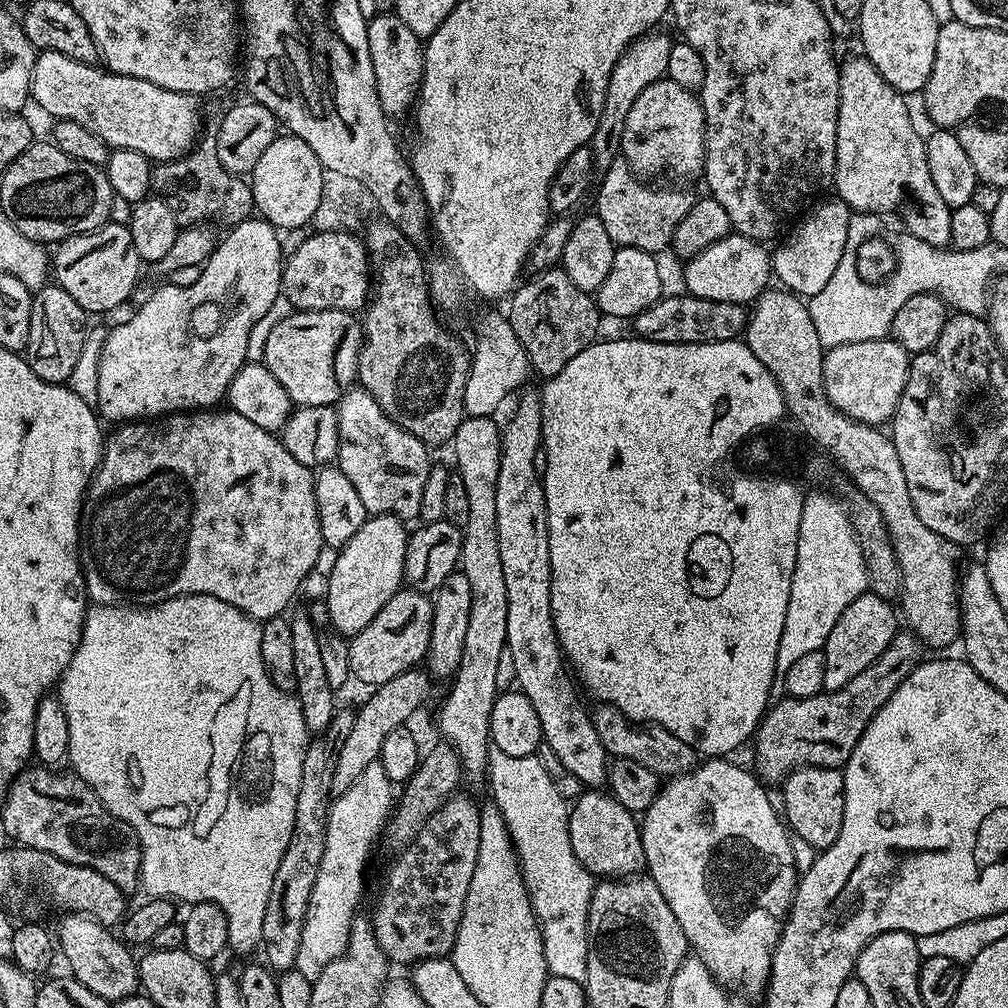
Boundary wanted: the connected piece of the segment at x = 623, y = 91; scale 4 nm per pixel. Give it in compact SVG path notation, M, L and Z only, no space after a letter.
M660 31L645 32L633 40L620 55L610 74L610 82L606 86L606 102L602 102L602 118L598 118L598 126L590 141L597 169L607 170L610 162L621 159L622 130L626 130L626 118L630 115L630 109L634 107L634 101L637 100L638 94L642 94L642 90L646 90L646 86L663 80L668 75L666 62L670 62L670 50L674 40Z

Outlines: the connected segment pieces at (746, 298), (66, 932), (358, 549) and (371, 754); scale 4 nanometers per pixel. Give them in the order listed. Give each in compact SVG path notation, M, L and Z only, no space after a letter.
M730 234L718 242L714 242L706 250L702 250L698 256L683 265L684 284L687 295L698 298L710 298L714 302L734 302L735 304L751 305L769 287L768 279L773 279L772 256L769 249L758 240L751 240L739 234Z
M83 914L61 917L60 925L54 928L54 940L62 960L64 956L68 963L71 979L82 982L86 990L109 1002L130 998L141 991L137 957L132 957L133 949L115 931Z
M369 515L365 522L335 553L332 573L328 576L328 622L345 638L357 636L390 602L394 593L401 591L404 584L404 559L410 535L405 521L399 516Z
M413 670L403 672L398 678L390 678L390 682L379 685L376 692L360 709L355 709L350 734L346 734L346 742L342 742L342 750L338 750L338 762L334 765L334 786L332 796L337 797L353 786L362 775L362 770L370 763L379 761L382 742L386 742L386 734L395 728L403 728L408 719L419 710L428 696L427 671Z

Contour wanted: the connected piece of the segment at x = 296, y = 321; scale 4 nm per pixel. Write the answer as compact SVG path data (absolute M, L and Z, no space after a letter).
M296 310L270 330L262 363L282 382L282 390L290 394L293 405L302 408L335 405L357 383L361 343L362 324L353 313Z

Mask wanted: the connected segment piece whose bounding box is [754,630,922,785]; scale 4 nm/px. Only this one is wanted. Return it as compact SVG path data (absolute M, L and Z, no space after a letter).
M897 631L890 646L882 650L879 658L870 662L870 666L866 666L866 670L862 670L858 678L850 678L850 682L846 682L846 686L838 691L825 690L814 694L814 698L788 696L777 699L765 712L754 735L755 775L769 785L779 785L795 768L818 766L843 769L874 714L921 664L920 651L920 639L914 633Z

